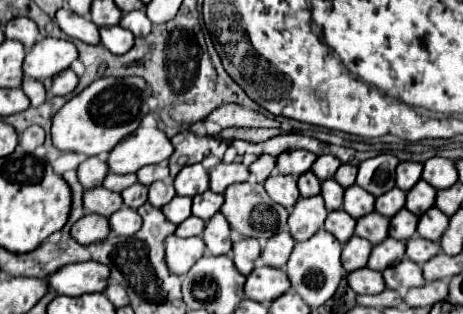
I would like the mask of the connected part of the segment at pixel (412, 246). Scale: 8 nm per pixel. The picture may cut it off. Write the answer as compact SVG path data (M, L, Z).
M411 237L405 241L405 257L415 261L415 263L425 263L433 255L437 255L439 247L433 241L421 239L421 237Z

